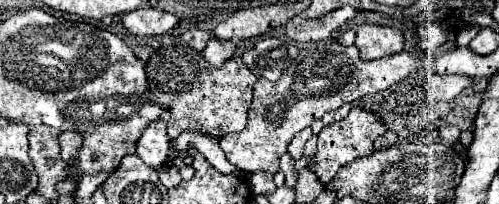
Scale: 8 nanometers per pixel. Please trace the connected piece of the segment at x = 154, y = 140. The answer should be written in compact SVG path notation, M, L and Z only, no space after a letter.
M155 121L143 131L137 141L137 155L147 167L153 169L161 169L169 163L169 137L165 131L165 121Z

